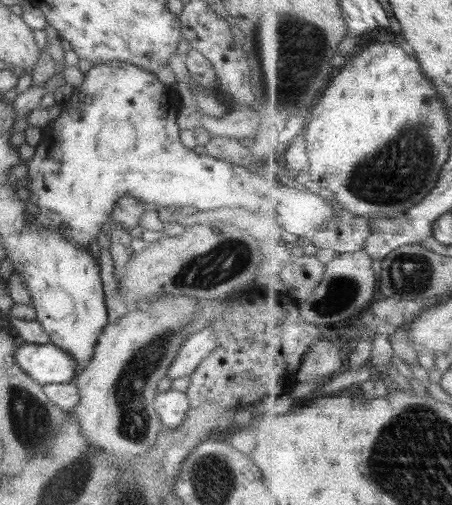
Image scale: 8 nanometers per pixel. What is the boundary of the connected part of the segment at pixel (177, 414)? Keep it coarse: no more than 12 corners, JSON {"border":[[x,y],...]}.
{"border":[[157,391],[155,410],[164,427],[181,427],[191,408],[188,395]]}

